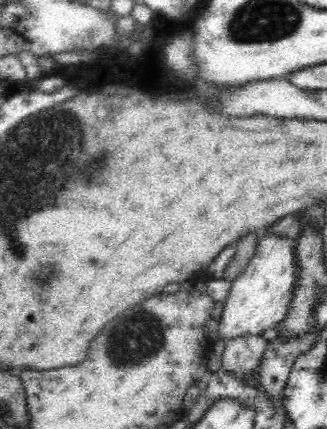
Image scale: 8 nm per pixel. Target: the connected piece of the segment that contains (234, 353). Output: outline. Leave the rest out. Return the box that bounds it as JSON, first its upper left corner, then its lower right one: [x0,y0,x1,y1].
[221,336,267,394]

